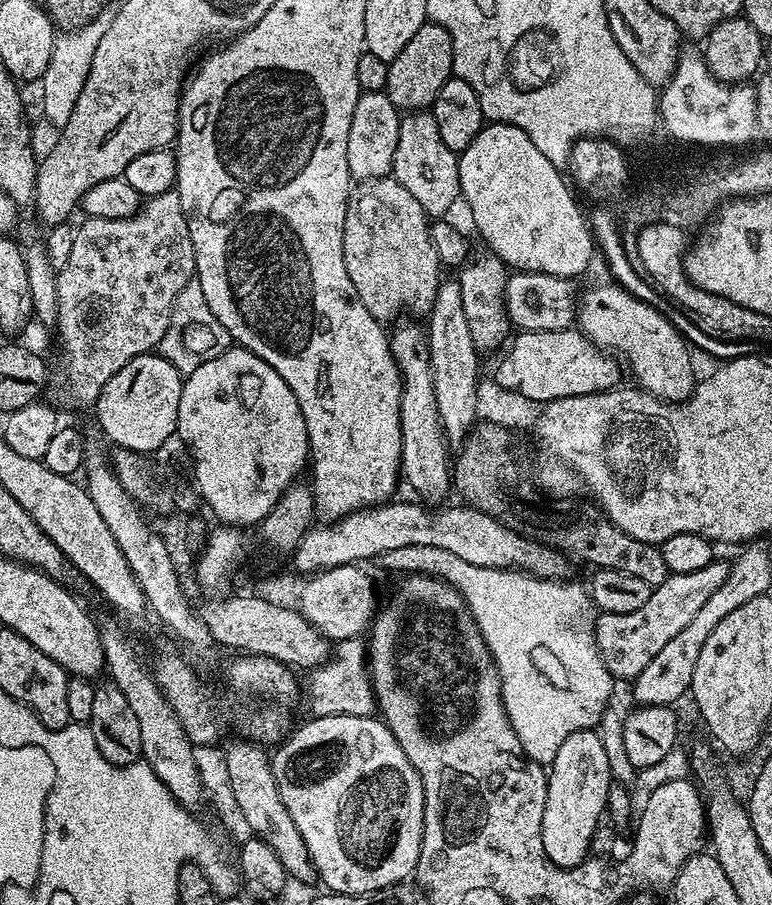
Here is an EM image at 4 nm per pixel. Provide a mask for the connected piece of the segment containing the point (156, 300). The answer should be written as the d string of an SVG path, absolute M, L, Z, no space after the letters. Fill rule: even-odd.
M171 190L169 192L158 193L155 196L145 199L142 206L132 217L126 218L104 218L88 216L85 224L75 229L73 245L70 251L70 258L56 273L58 282L58 318L54 325L55 331L60 331L60 344L64 347L64 360L68 363L68 388L72 391L72 396L80 404L95 405L100 397L101 390L136 356L143 356L151 353L159 345L161 338L166 334L166 330L172 324L172 312L176 308L176 300L180 296L180 291L193 283L196 274L196 251L192 235L188 229L188 214L186 206L180 201L180 193Z

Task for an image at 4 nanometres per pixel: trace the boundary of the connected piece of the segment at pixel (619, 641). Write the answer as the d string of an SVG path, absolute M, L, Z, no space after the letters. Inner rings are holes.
M716 558L702 570L694 570L694 574L669 574L662 583L653 587L650 602L630 614L601 613L597 617L594 631L613 677L620 679L621 676L628 682L642 674L642 670L650 666L654 654L658 654L658 650L662 650L670 638L679 634L692 621L694 614L702 610L706 598L710 598L710 594L714 594L714 590L726 582L729 571L729 561Z

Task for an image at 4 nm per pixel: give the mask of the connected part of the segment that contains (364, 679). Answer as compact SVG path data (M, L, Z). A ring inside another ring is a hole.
M361 637L339 641L333 656L311 671L313 673L310 676L308 690L317 715L370 716L377 713L375 688L370 679L368 646L362 641L364 640Z

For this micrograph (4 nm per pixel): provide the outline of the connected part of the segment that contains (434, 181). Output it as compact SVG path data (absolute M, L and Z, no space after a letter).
M412 110L401 119L398 130L398 146L394 152L391 175L428 213L429 217L440 218L452 208L460 195L460 162L457 153L442 142L442 133L438 130L438 122L428 110Z

